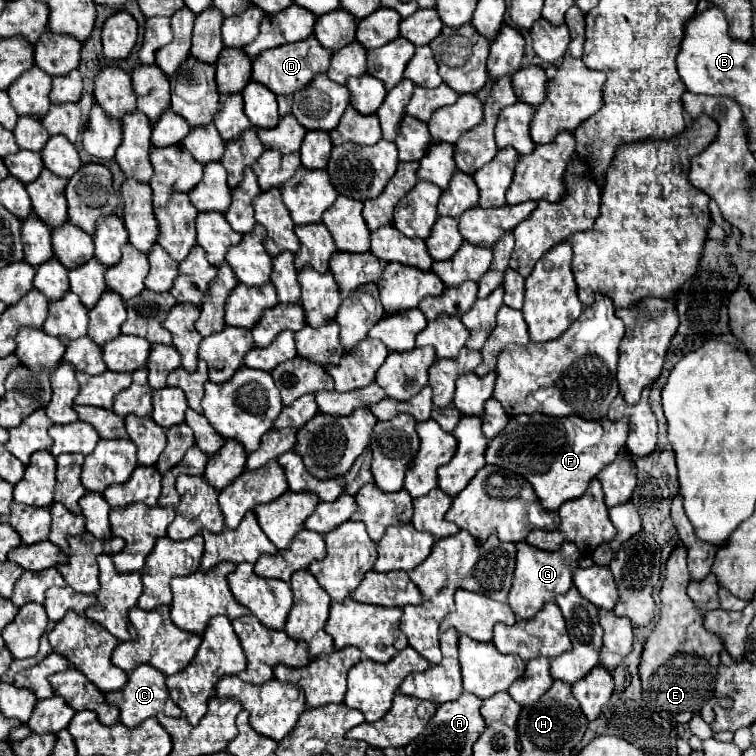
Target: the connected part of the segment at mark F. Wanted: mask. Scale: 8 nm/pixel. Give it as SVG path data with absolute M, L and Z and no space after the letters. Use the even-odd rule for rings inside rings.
M540 412L536 416L510 416L504 432L488 442L486 464L496 464L522 474L534 486L540 504L546 510L558 510L566 500L576 500L584 494L590 480L618 456L620 448L626 444L626 436L628 420L580 420L578 416L564 416L564 420L556 420L554 416L540 416Z

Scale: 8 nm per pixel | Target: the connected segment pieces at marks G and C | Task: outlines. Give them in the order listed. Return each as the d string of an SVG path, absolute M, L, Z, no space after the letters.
M516 542L516 570L514 570L514 582L508 594L508 604L514 610L514 614L522 620L534 618L546 602L552 602L558 594L564 594L572 586L572 572L578 568L578 556L580 550L576 544L562 544L556 552L538 552L526 542Z
M142 664L132 670L124 688L120 688L120 692L108 692L106 700L120 708L120 722L128 728L134 728L158 712L178 718L182 710L170 700L164 680L166 676L162 672Z

